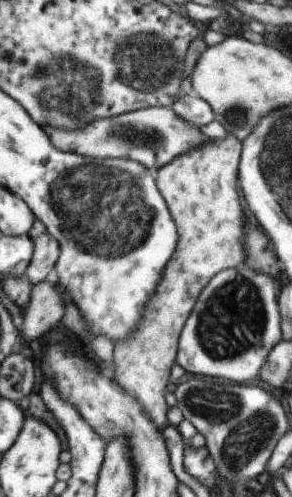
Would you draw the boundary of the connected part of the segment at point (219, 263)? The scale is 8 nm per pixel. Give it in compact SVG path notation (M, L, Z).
M228 133L223 139L205 141L201 147L179 155L155 173L155 185L177 225L177 245L167 261L159 285L147 299L141 321L130 337L115 341L112 348L113 380L143 405L143 411L159 431L165 425L167 405L163 399L169 369L175 361L177 337L199 291L215 273L245 264L243 209L235 181L238 179L239 139Z

